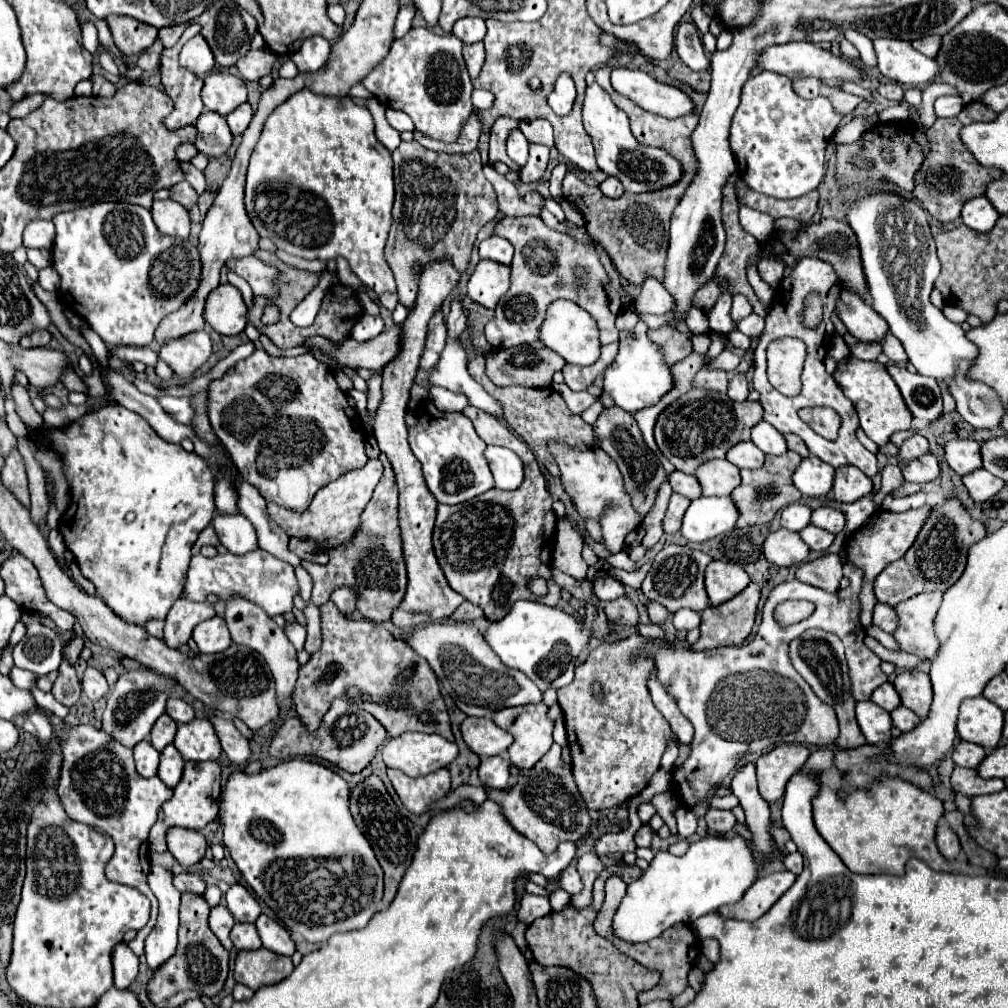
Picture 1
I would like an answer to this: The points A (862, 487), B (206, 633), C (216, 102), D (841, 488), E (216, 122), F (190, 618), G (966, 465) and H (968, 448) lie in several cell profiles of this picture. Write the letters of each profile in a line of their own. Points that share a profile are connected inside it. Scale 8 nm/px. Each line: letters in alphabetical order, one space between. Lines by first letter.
A D
B
C
E
F
G H

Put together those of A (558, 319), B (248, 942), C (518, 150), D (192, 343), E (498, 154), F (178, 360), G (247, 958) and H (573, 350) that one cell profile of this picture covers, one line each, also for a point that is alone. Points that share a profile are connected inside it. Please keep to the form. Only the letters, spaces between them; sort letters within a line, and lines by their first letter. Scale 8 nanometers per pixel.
A H
B
C
D F
E
G

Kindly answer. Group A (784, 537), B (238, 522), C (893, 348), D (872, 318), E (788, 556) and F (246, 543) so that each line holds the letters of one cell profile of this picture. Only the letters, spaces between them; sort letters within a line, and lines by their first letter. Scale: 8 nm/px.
A E
B F
C
D

